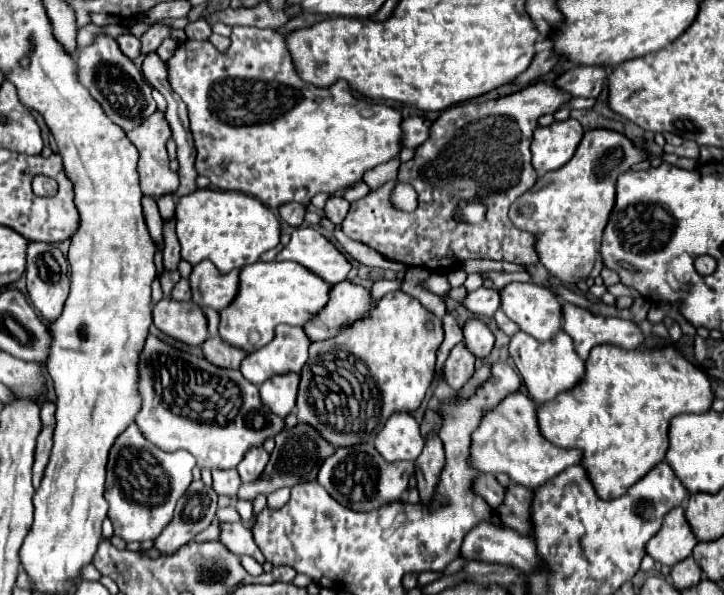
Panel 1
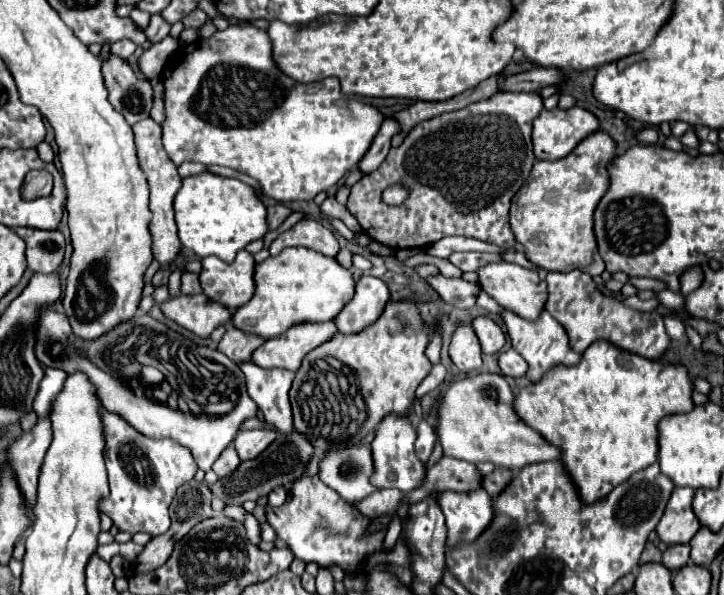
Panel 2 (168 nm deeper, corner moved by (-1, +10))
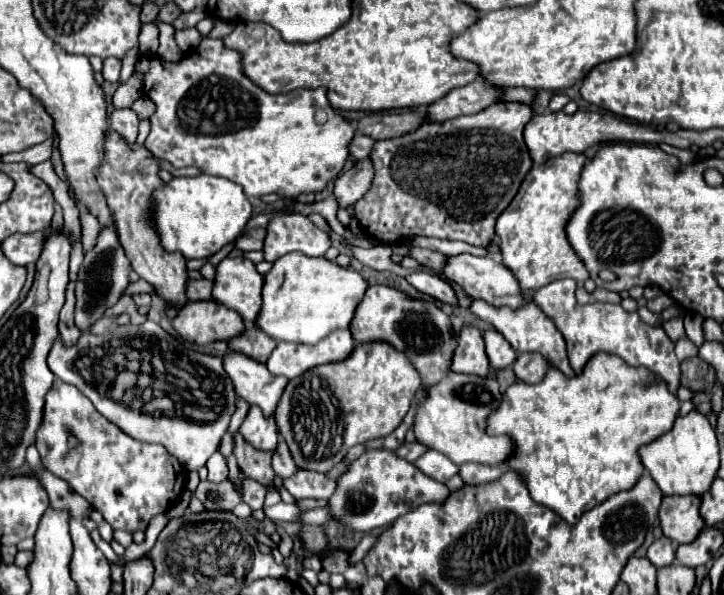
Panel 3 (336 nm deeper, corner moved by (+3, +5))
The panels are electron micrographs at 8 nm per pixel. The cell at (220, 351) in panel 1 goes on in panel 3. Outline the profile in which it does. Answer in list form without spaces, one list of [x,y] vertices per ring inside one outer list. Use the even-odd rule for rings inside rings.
[[[248,324],[246,330],[240,336],[234,336],[232,340],[228,340],[228,348],[232,352],[248,354],[256,362],[266,362],[266,358],[270,356],[270,352],[276,348],[276,342],[272,338],[268,338],[256,326]]]

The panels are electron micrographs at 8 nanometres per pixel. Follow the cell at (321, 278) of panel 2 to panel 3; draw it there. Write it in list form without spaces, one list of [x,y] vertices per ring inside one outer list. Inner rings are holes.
[[[300,252],[286,254],[284,258],[276,260],[272,270],[264,276],[264,288],[262,288],[262,308],[254,320],[256,328],[260,328],[264,334],[268,334],[274,340],[286,340],[286,342],[302,342],[302,344],[316,344],[334,330],[348,328],[356,306],[360,304],[368,284],[366,280],[352,268],[342,268],[336,262],[330,262],[326,258],[310,258]]]

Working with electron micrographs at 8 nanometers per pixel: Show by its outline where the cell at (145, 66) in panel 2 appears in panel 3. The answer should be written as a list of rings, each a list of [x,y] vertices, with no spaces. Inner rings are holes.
[[[134,72],[114,94],[114,108],[128,108],[132,106],[132,102],[142,94],[142,86],[144,86],[144,76]]]

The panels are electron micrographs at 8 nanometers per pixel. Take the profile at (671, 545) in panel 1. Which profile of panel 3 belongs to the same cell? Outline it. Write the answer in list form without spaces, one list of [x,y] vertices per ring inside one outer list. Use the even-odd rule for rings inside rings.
[[[672,494],[662,498],[660,506],[660,526],[666,538],[676,546],[692,542],[704,528],[704,520],[698,512],[700,496],[696,494]]]

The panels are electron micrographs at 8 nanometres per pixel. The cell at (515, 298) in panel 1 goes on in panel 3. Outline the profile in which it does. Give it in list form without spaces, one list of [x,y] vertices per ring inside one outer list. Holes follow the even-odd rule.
[[[470,254],[452,256],[452,258],[448,258],[448,264],[446,264],[444,272],[450,280],[458,282],[476,300],[484,300],[492,306],[508,306],[512,310],[518,310],[522,304],[526,304],[524,292],[520,290],[512,270],[508,270],[502,262],[498,262],[490,256],[486,256],[486,258],[478,258],[478,256],[470,256]]]

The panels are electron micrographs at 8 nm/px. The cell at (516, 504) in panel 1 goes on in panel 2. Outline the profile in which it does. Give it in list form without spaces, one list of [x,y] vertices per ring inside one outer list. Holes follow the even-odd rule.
[[[494,469],[490,475],[484,477],[482,481],[482,487],[494,497],[496,493],[500,493],[500,489],[504,489],[504,485],[508,485],[508,481],[512,479],[512,471],[508,469]]]

